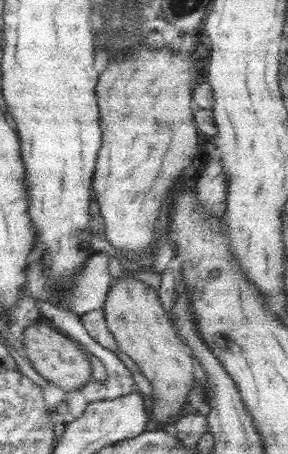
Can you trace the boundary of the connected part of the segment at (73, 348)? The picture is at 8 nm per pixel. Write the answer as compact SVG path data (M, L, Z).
M36 322L25 330L21 341L32 368L45 378L50 386L54 385L70 393L89 385L89 380L92 379L92 369L86 352L77 342L60 333L57 328Z

